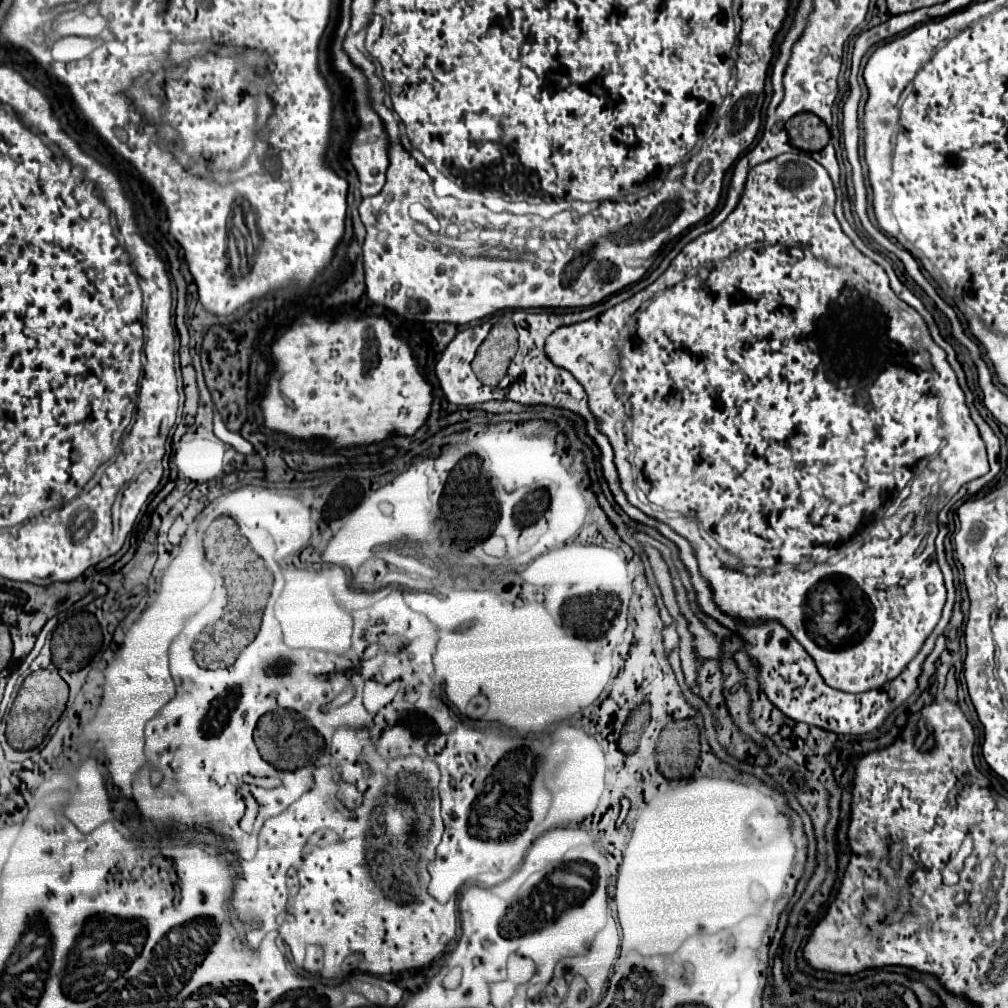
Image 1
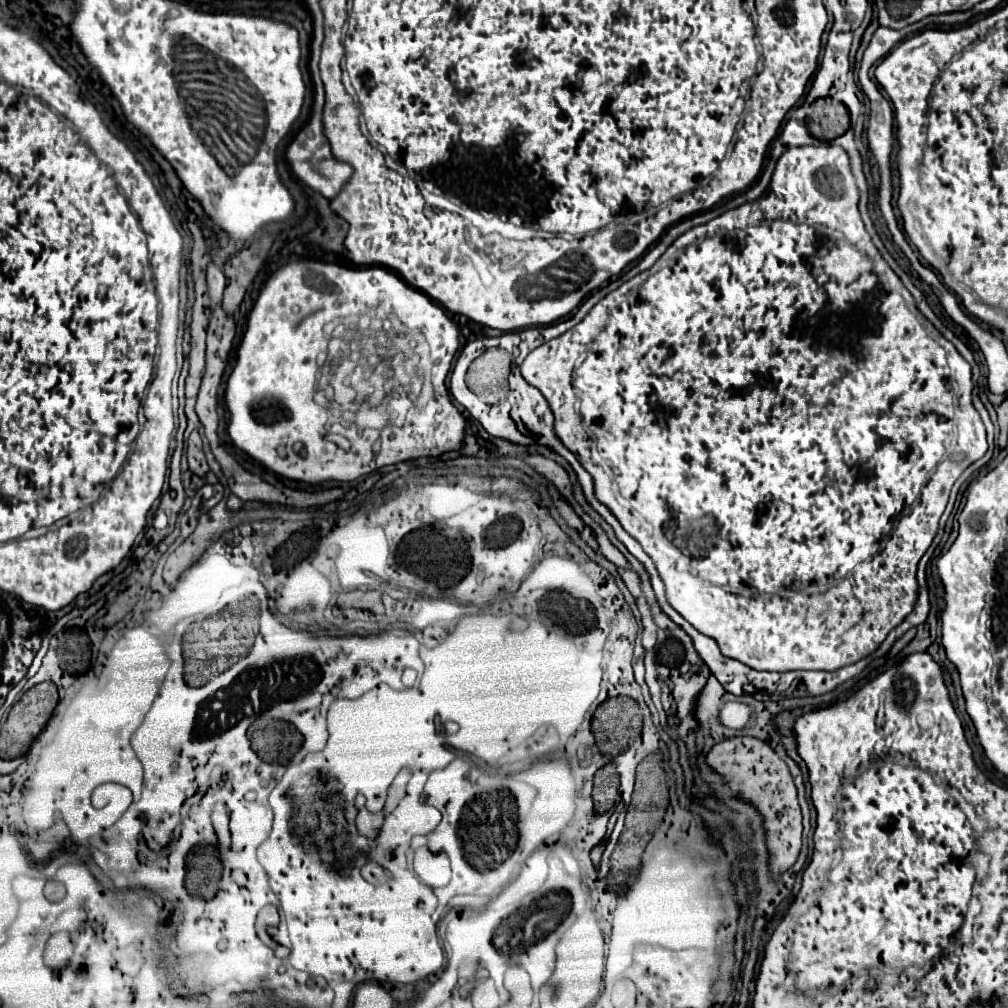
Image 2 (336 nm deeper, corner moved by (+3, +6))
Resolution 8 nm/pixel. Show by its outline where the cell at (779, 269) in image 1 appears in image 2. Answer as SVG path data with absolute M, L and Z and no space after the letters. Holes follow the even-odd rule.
M821 144L821 146L799 146L799 148L791 148L787 150L779 162L777 168L773 172L771 184L767 188L767 192L751 202L751 204L741 204L737 208L731 208L727 212L723 212L721 216L713 218L711 222L691 228L685 234L681 234L667 250L665 254L655 262L655 266L651 266L649 270L637 274L635 278L631 278L629 282L621 284L617 290L609 292L603 300L599 300L589 314L571 330L567 330L565 334L545 342L543 346L539 346L537 350L533 350L521 368L521 376L527 384L535 386L547 400L553 416L555 416L555 424L553 430L557 434L557 438L563 442L565 448L573 450L575 458L581 462L581 466L593 476L593 490L595 490L595 498L605 504L611 514L619 520L619 524L623 526L623 530L627 530L645 550L645 554L651 556L651 560L657 566L657 572L665 584L665 596L667 602L701 634L713 638L719 648L721 654L727 658L733 658L737 662L743 662L745 666L753 668L753 670L767 670L767 672L789 672L789 670L825 670L825 672L833 672L839 670L843 666L849 666L861 658L865 658L867 654L871 654L885 638L887 634L899 626L907 614L911 614L915 602L917 602L917 580L915 580L915 572L917 572L917 564L921 560L921 556L927 552L927 548L931 546L937 528L939 528L939 518L943 514L949 500L949 492L951 486L955 484L955 480L961 476L961 472L971 466L973 462L977 462L979 458L985 456L987 452L987 440L985 440L985 426L977 414L972 404L972 372L971 366L967 364L967 360L955 350L955 346L951 342L947 342L937 329L917 310L913 296L903 285L903 282L895 276L895 272L889 268L889 264L883 260L881 252L875 248L875 244L871 242L869 232L865 230L865 224L861 220L859 214L859 188L855 184L855 176L851 172L851 162L849 162L849 154L841 148L841 146L831 146L831 144ZM879 252L879 254L877 254ZM645 278L645 280L643 280ZM817 302L833 302L835 306L817 306ZM827 318L827 320L823 320ZM879 330L879 332L877 332ZM579 390L579 396L577 396ZM579 398L579 408L575 406ZM593 446L597 452L593 452ZM681 486L681 488L679 488ZM669 498L671 498L671 506L669 506ZM679 550L679 552L677 552ZM731 566L731 568L729 568ZM721 588L727 588L721 592ZM757 594L768 594L767 599L761 600ZM747 597L747 598L745 598ZM752 597L753 598L749 598Z

